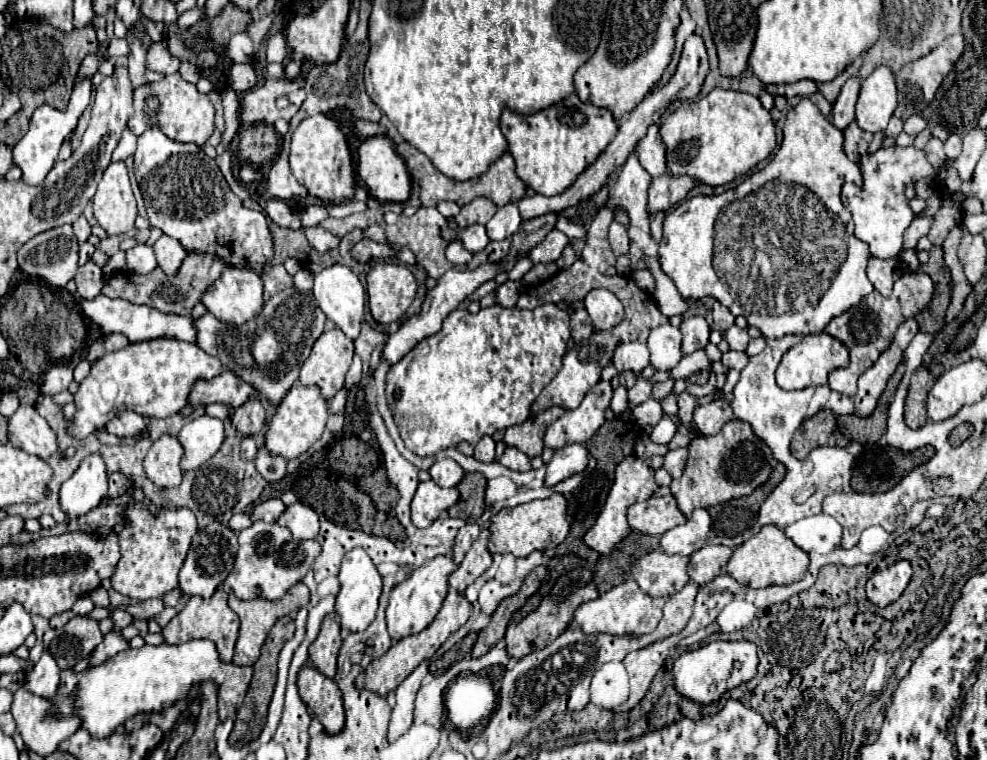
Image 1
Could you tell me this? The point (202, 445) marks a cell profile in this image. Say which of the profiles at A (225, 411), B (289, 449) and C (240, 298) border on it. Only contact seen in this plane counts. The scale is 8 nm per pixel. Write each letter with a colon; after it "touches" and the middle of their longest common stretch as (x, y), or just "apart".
A: touches (213, 416)
B: apart
C: apart

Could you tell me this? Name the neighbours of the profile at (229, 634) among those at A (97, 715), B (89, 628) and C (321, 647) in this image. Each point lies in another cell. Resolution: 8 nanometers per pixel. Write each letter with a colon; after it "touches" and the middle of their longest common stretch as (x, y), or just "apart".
A: touches (202, 638)
B: apart
C: apart

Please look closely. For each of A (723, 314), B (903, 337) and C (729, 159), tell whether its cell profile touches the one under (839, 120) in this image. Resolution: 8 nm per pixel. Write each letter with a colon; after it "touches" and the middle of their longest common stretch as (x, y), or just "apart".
A: apart
B: apart
C: apart

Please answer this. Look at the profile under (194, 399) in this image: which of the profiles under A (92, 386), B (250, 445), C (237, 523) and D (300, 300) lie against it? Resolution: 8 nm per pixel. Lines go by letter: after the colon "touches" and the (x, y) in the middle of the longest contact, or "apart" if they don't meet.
A: touches (196, 380)
B: apart
C: apart
D: touches (240, 378)

